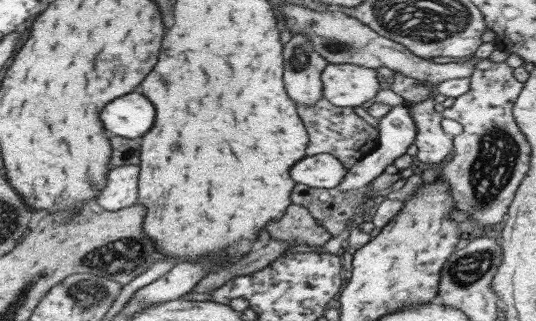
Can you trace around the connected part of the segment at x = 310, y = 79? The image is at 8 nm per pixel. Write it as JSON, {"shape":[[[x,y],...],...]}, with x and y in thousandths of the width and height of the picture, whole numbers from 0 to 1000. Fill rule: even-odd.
{"shape":[[[545,106],[526,150],[526,181],[530,274],[552,324],[582,330],[603,305],[597,224],[610,187],[578,143],[567,106]]]}

